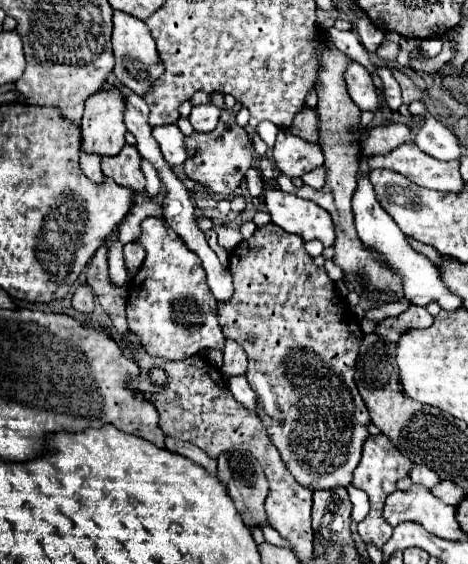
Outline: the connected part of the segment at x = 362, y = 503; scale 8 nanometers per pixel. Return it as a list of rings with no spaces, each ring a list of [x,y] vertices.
[[[351,485],[351,489],[347,489],[347,491],[349,491],[351,505],[353,505],[351,519],[359,523],[359,521],[363,521],[363,519],[367,517],[367,513],[369,513],[369,497],[367,497],[367,493],[365,493],[365,491],[355,489],[353,485]]]

